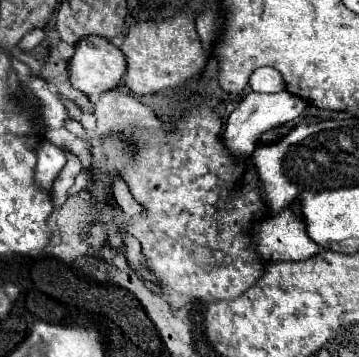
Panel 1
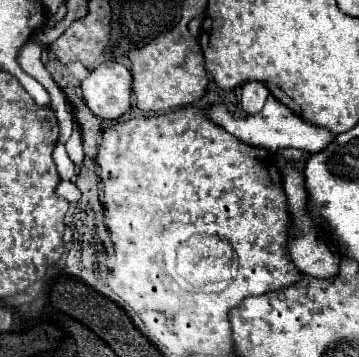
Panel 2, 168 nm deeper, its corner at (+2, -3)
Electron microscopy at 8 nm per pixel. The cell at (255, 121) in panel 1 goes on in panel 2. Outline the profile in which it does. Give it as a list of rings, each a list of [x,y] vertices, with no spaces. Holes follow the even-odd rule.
[[[248,81],[242,85],[242,107],[248,115],[254,115],[256,111],[260,111],[266,103],[266,97],[268,97],[268,89],[264,87],[264,83]]]

